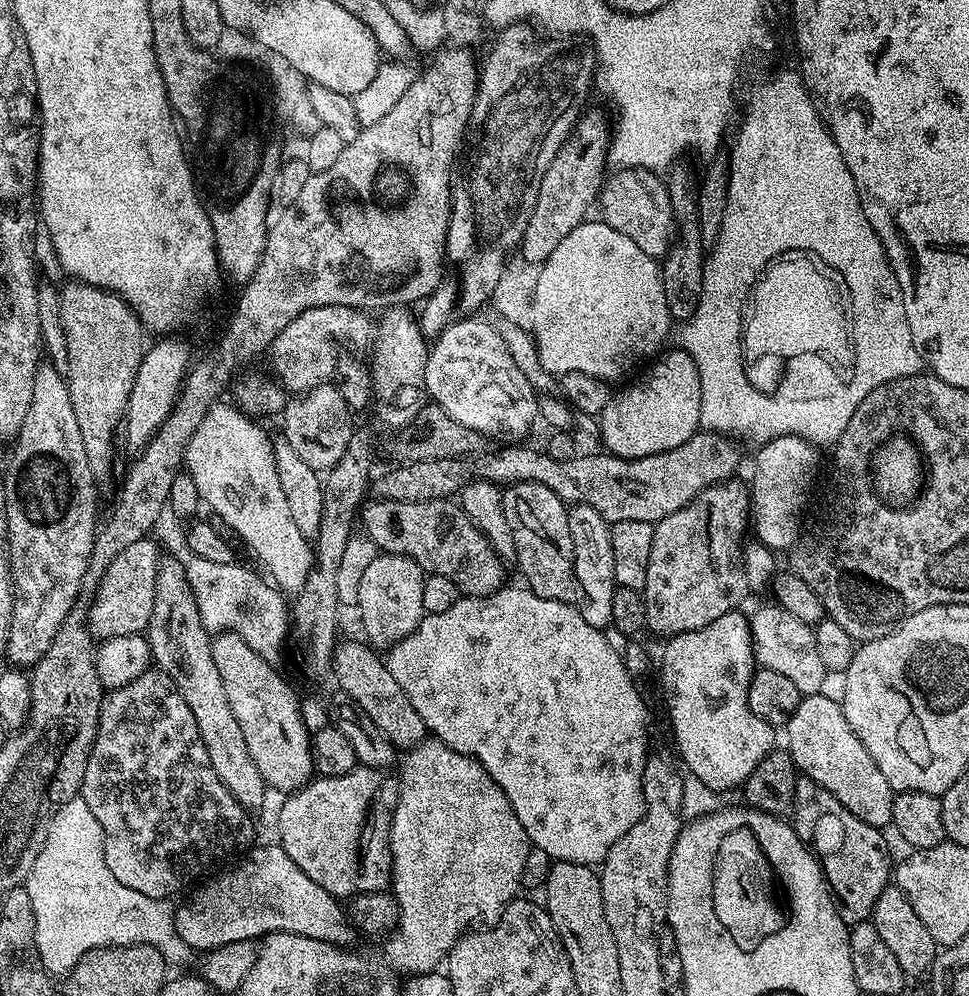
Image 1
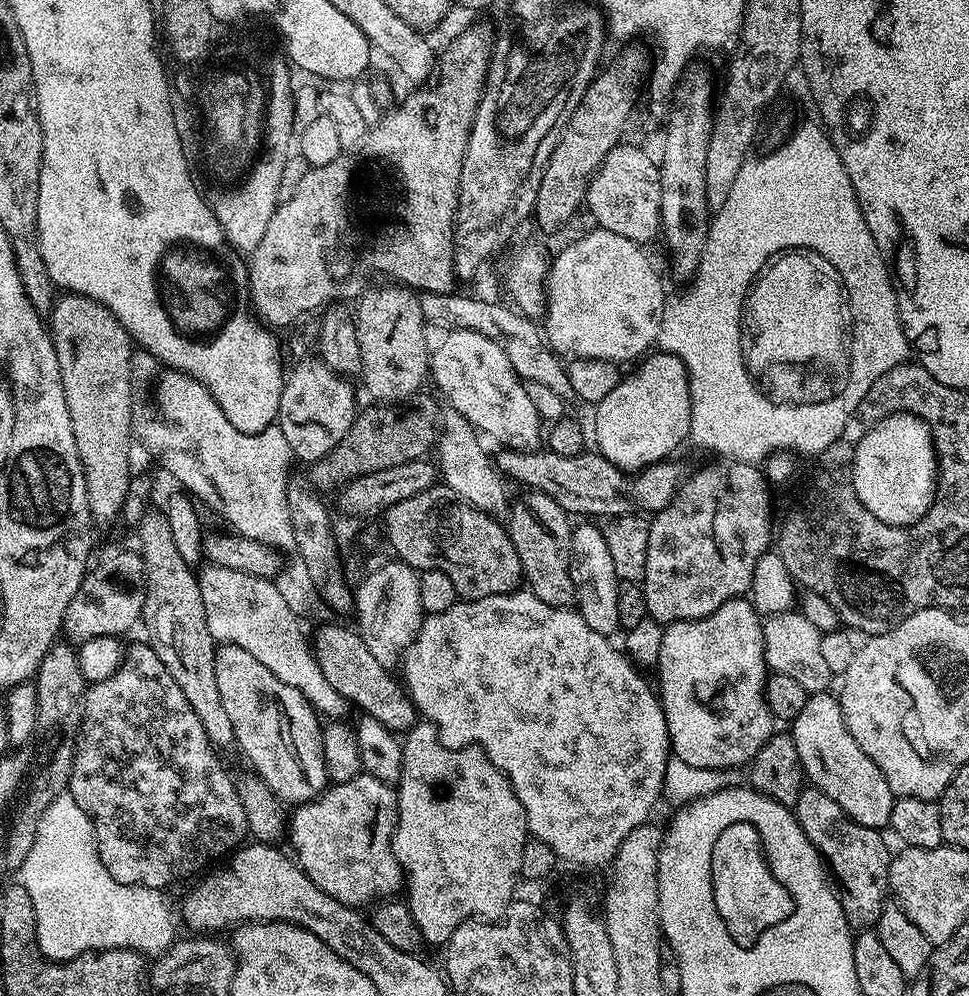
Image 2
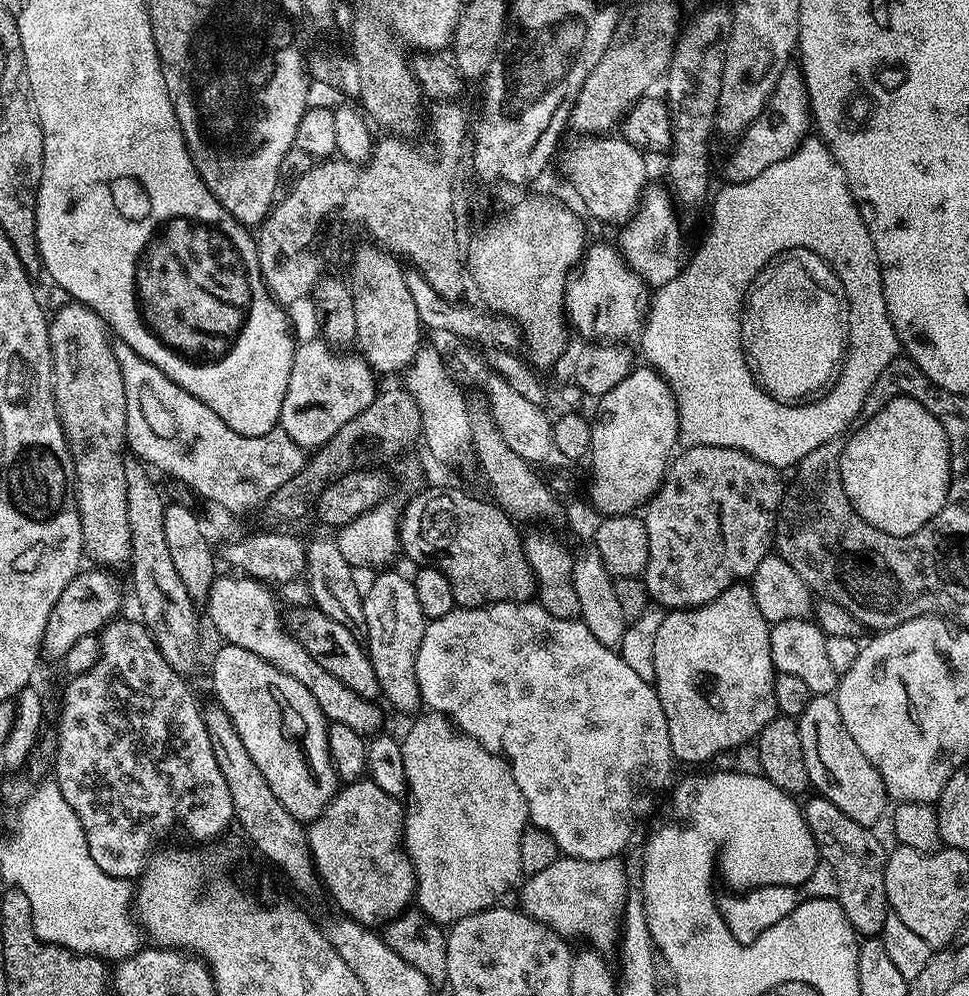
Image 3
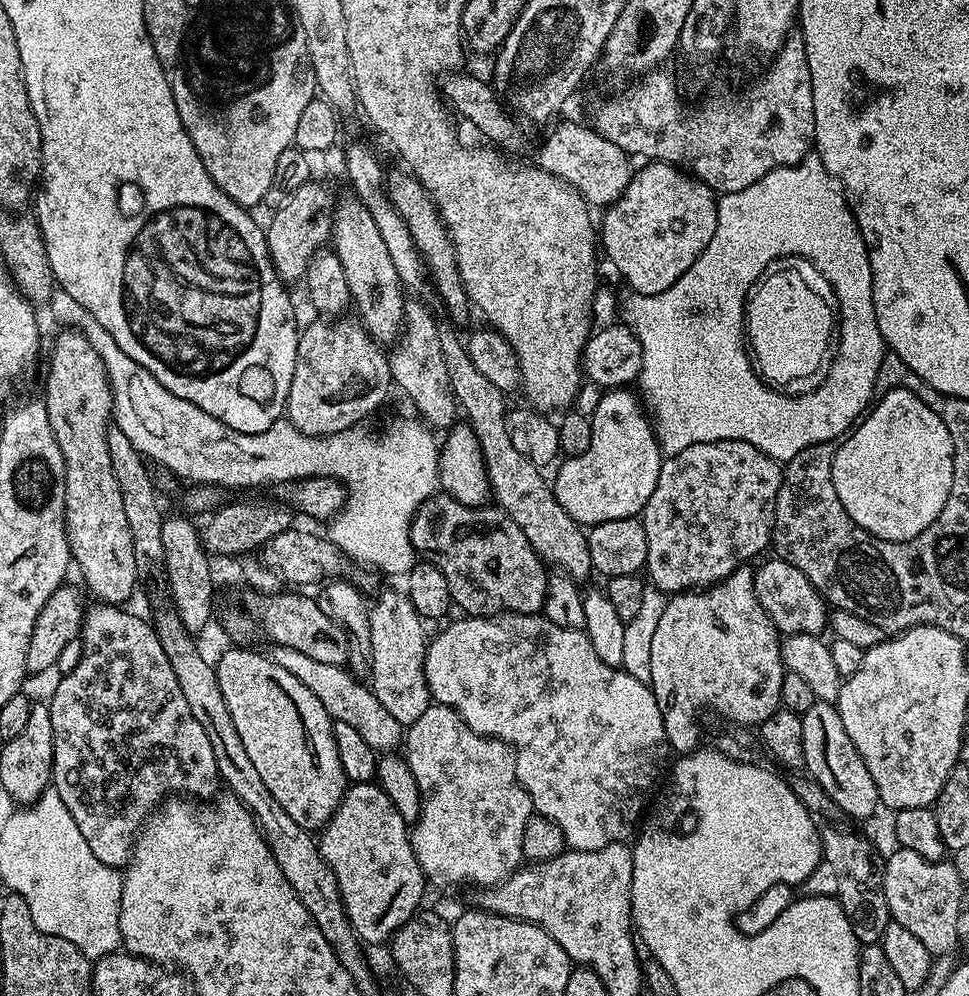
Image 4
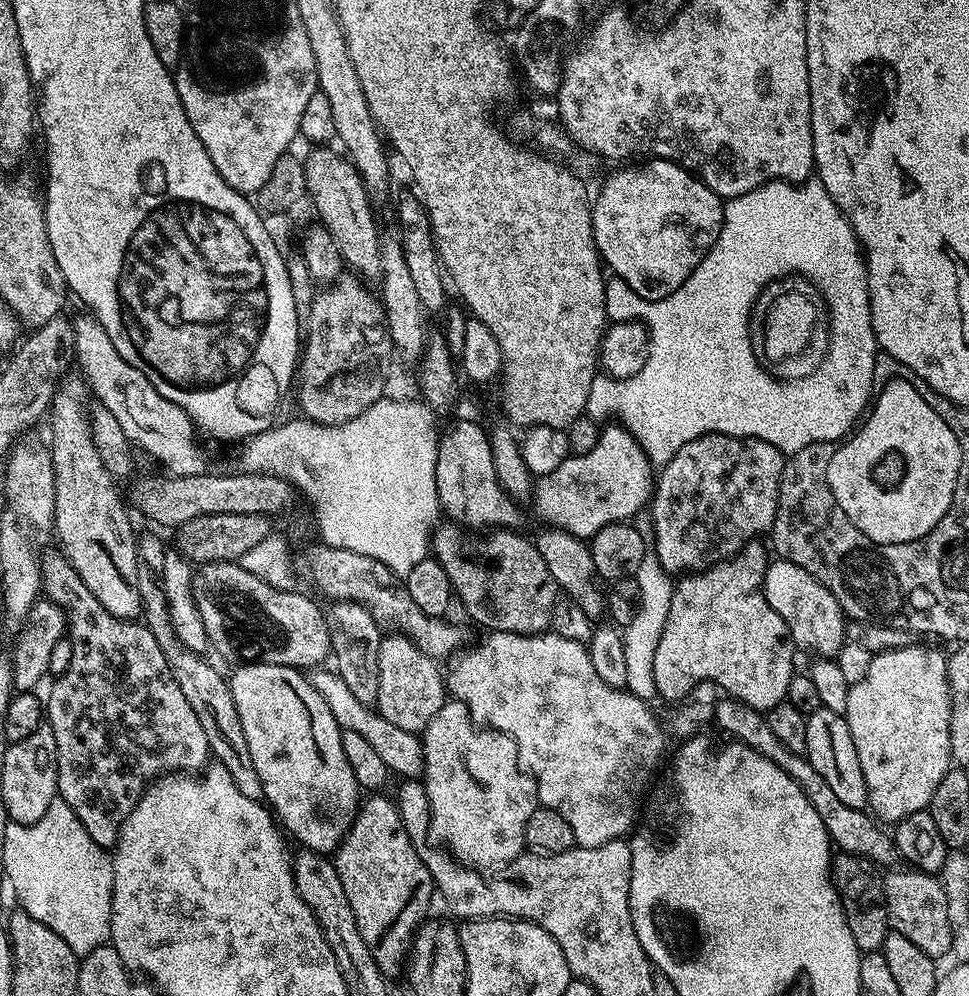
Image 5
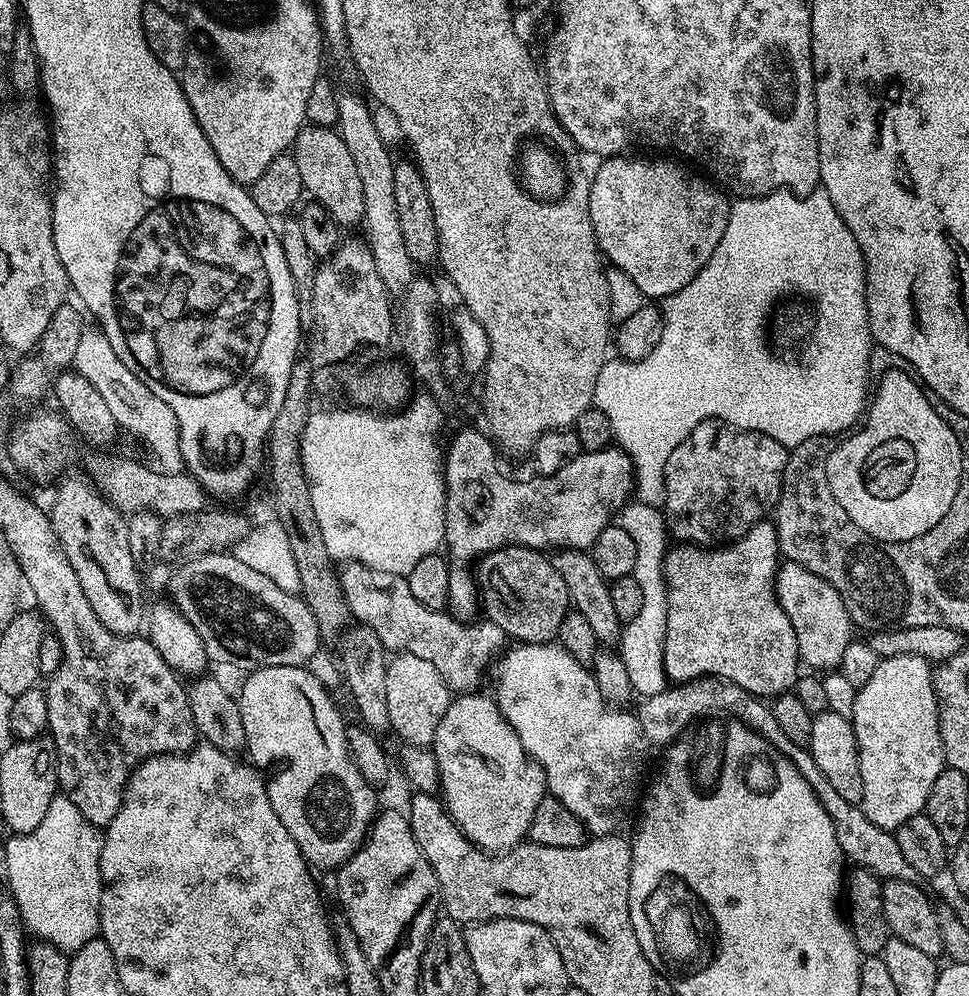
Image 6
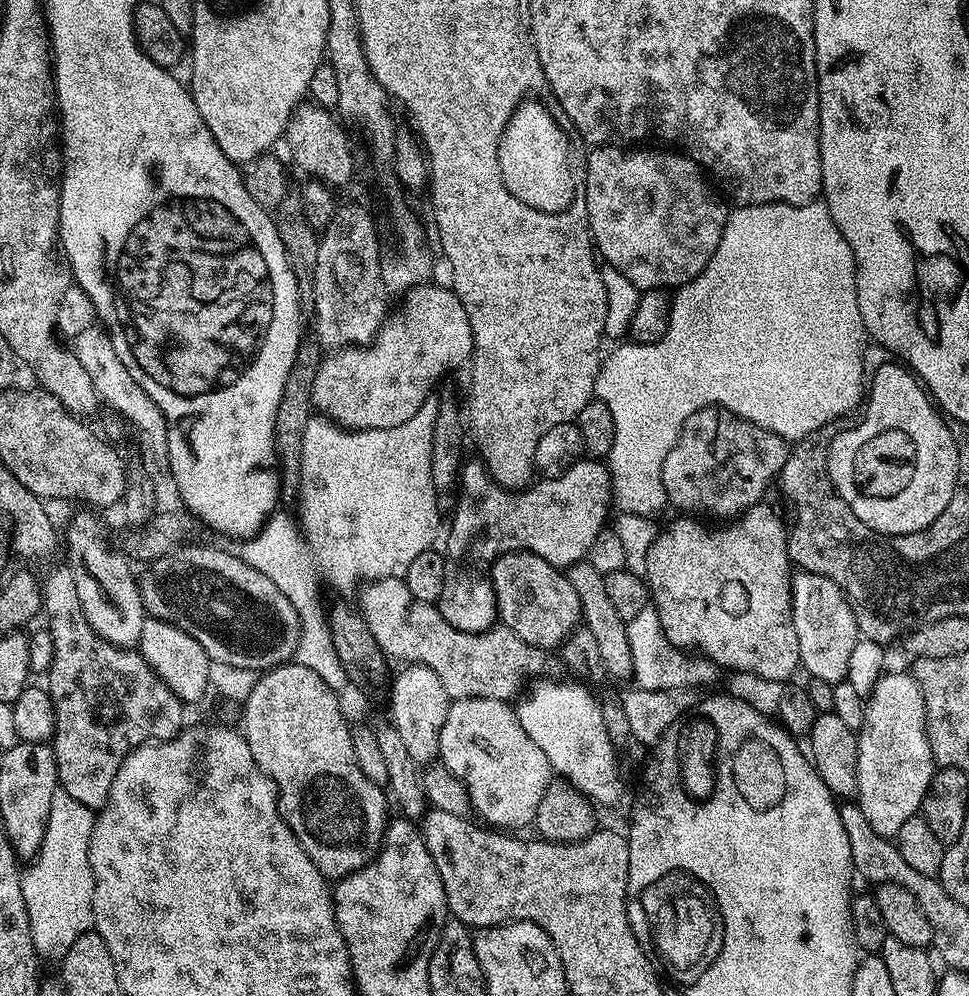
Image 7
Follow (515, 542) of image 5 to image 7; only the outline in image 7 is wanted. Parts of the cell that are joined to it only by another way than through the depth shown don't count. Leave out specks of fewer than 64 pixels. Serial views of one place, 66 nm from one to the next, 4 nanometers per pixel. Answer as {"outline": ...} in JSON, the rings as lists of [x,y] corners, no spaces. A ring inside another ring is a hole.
{"outline":[[[509,550],[490,565],[490,579],[496,614],[503,627],[514,630],[522,642],[545,650],[559,649],[560,643],[581,623],[578,594],[561,569],[550,566],[532,550]]]}

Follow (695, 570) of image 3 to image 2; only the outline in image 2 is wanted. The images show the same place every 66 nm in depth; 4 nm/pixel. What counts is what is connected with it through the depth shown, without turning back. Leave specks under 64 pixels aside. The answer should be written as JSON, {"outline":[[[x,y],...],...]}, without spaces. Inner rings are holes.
{"outline":[[[720,458],[709,468],[696,472],[681,483],[672,501],[651,517],[650,546],[646,554],[646,574],[642,587],[646,594],[646,610],[651,619],[662,626],[675,620],[701,620],[718,606],[743,597],[751,589],[754,566],[769,551],[774,540],[774,520],[770,514],[769,481],[755,464]]]}

